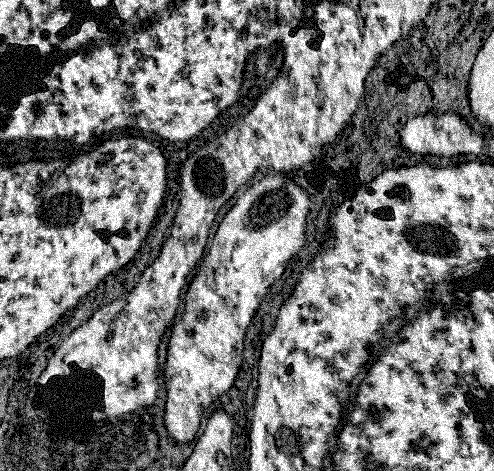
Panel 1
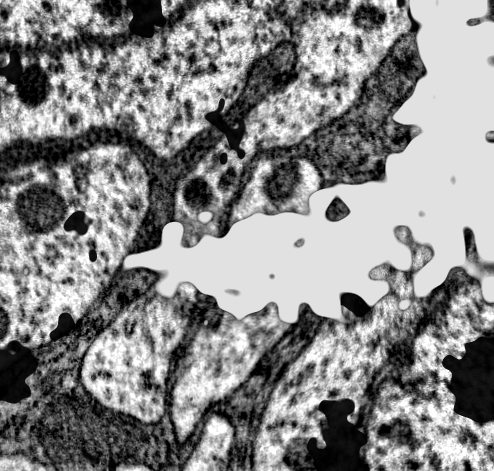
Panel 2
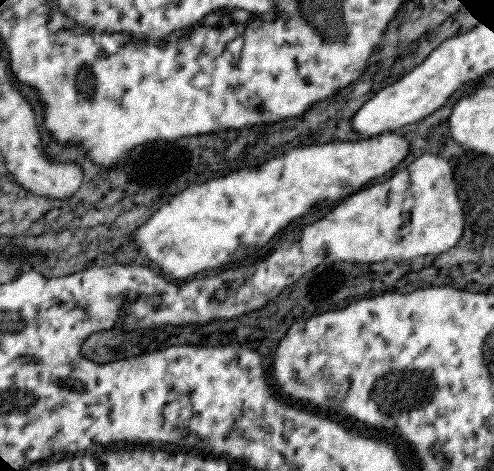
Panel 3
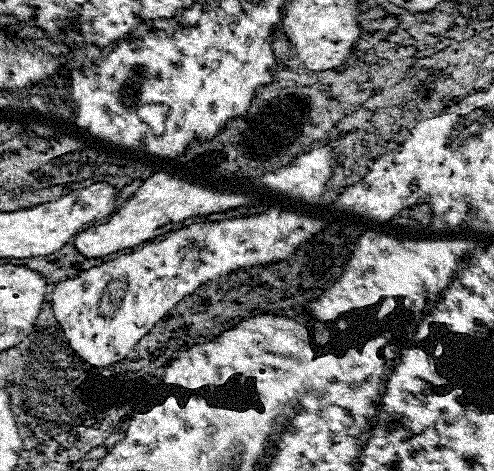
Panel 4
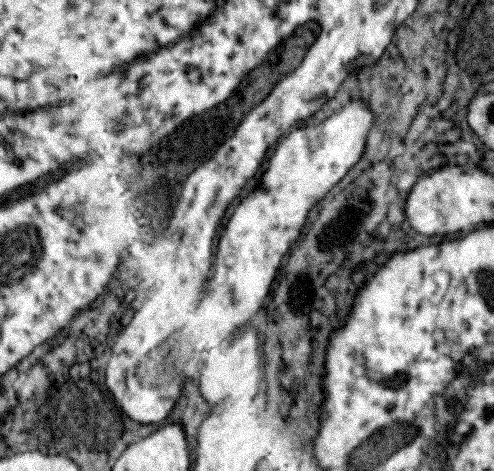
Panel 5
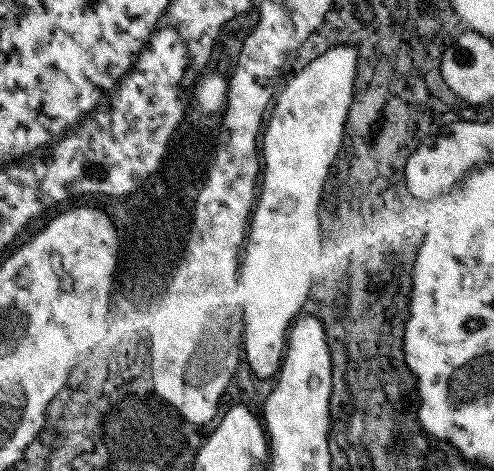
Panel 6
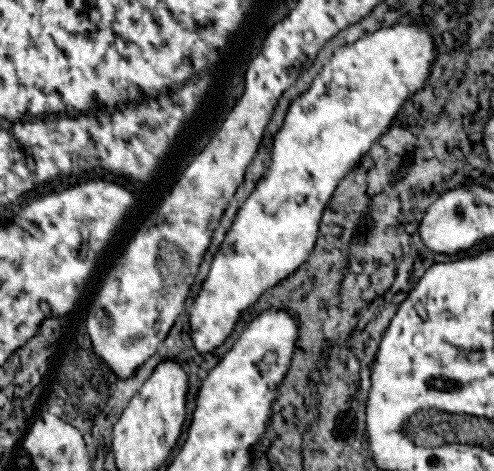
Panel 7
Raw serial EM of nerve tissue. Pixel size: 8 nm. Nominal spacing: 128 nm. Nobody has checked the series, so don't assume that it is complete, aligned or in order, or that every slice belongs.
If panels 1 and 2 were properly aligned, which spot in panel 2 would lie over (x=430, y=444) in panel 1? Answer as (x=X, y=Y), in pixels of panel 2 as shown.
(x=417, y=436)

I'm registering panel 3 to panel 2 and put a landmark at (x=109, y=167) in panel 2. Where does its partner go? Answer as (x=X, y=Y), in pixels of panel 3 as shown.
(x=301, y=375)

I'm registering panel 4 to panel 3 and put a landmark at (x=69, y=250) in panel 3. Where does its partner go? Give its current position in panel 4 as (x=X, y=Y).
(x=396, y=122)

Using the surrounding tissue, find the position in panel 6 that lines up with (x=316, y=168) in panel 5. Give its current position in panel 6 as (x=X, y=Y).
(x=301, y=152)

